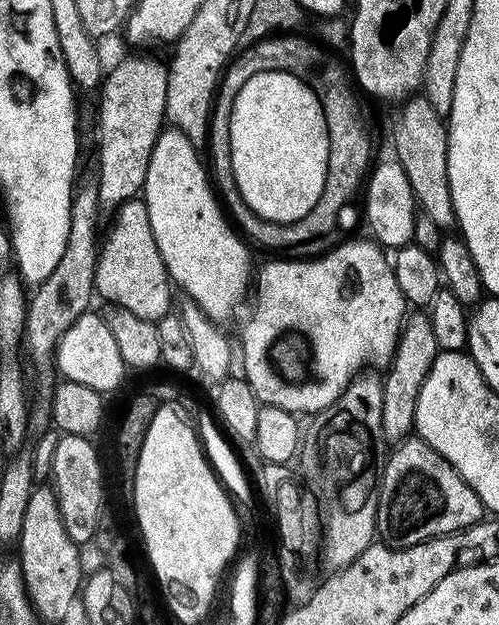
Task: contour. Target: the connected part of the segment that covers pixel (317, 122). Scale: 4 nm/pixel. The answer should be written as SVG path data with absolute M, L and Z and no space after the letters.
M265 70L252 76L232 103L229 134L235 184L253 215L267 222L293 222L308 215L317 204L328 175L327 115L322 112L319 95L311 85L306 86L301 80L299 75L283 70Z

